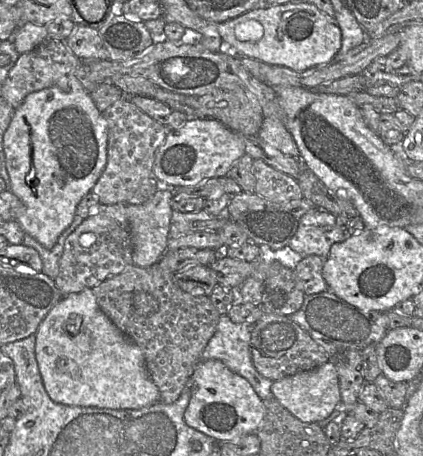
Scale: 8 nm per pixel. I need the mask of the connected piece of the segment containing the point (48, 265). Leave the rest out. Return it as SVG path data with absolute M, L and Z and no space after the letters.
M75 216L69 227L59 236L53 248L47 249L37 242L33 237L24 234L23 244L35 249L43 264L42 273L55 280L59 273L59 260L63 253L66 238L84 221L83 218Z

